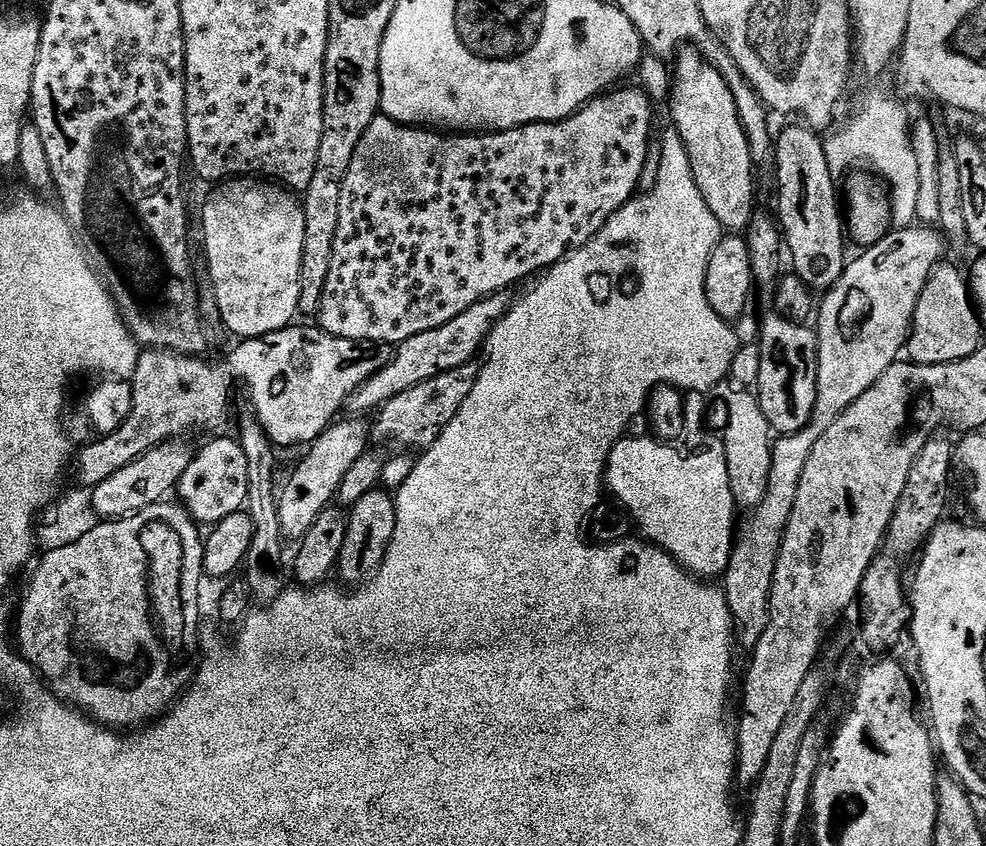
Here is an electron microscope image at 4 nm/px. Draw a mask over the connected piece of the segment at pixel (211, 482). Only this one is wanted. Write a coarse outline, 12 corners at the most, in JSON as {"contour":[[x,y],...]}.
{"contour":[[239,439],[212,440],[178,485],[193,520],[215,526],[248,498]]}

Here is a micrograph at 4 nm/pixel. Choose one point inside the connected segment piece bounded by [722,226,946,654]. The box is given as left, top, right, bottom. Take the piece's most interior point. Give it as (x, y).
(865, 322)

